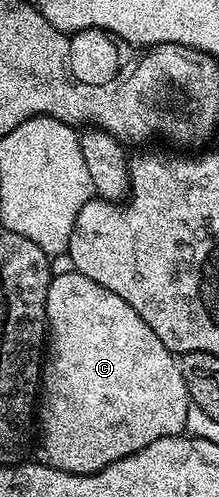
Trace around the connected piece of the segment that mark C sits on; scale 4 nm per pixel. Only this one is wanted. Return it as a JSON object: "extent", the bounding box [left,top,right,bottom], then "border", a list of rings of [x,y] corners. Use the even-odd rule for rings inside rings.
{"extent":[38,270,190,476],"border":[[[67,270],[57,271],[50,282],[50,290],[46,294],[46,359],[42,364],[42,395],[38,400],[38,452],[39,463],[50,466],[54,470],[62,470],[79,476],[89,476],[101,472],[106,466],[150,446],[150,442],[158,442],[158,438],[178,436],[187,426],[187,410],[190,405],[186,382],[182,378],[182,370],[177,357],[164,345],[162,338],[142,322],[138,310],[130,306],[130,302],[122,302],[118,294],[106,290],[106,286],[98,286],[98,282],[90,282],[81,272]]]}

